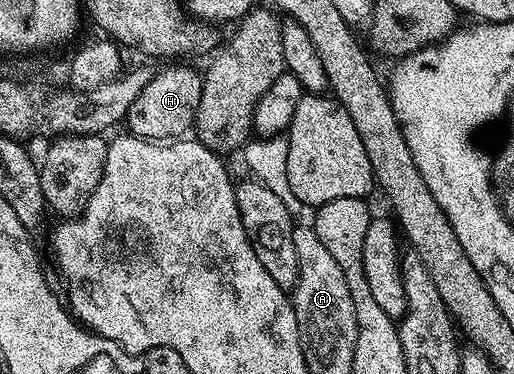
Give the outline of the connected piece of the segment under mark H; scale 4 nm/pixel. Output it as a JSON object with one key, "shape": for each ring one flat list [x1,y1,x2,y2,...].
{"shape":[[171,62,168,68,159,68,155,76,145,86,145,90,141,90,141,94,137,94,137,98,133,102,133,106,129,106,127,118,125,121,126,131,132,136,140,136,146,140,174,140,183,138,192,131,195,123,195,115,197,114,197,106,201,102,201,86,203,85,203,77,200,69,190,68,187,62]]}

